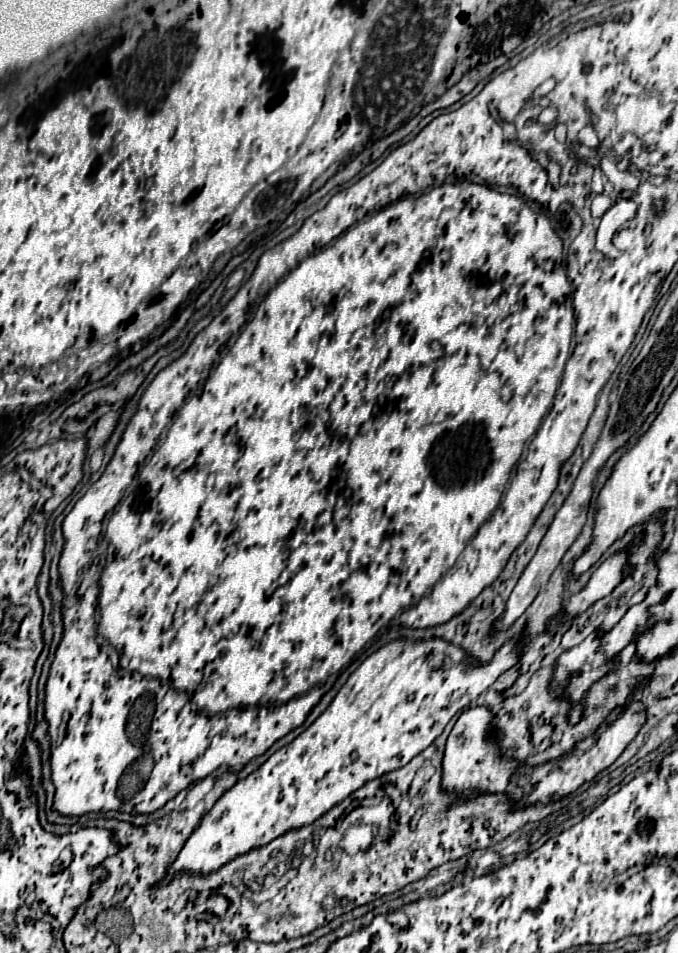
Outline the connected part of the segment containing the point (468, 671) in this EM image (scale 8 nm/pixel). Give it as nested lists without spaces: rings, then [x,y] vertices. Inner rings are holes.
[[[519,638],[511,640],[509,644],[505,644],[505,646],[497,652],[497,656],[493,658],[493,662],[487,664],[487,666],[471,666],[471,664],[467,662],[467,658],[465,658],[465,652],[463,652],[461,648],[457,648],[457,646],[449,644],[449,642],[445,642],[445,640],[427,640],[427,642],[395,640],[395,642],[389,642],[387,646],[383,646],[381,650],[377,650],[375,654],[371,654],[371,656],[349,676],[347,684],[339,690],[339,694],[335,696],[335,700],[331,702],[331,706],[329,706],[303,734],[299,734],[291,744],[283,746],[283,748],[277,750],[273,756],[269,756],[267,762],[265,762],[263,766],[259,766],[259,768],[257,768],[255,772],[251,772],[247,778],[239,780],[233,788],[229,788],[229,790],[217,800],[217,804],[201,818],[201,824],[191,832],[189,840],[185,840],[185,844],[183,844],[183,848],[181,848],[177,860],[173,860],[173,864],[169,866],[169,872],[165,874],[165,878],[161,878],[155,886],[167,886],[167,884],[171,884],[171,880],[173,880],[177,874],[181,874],[181,872],[183,872],[183,874],[199,874],[199,876],[213,874],[213,872],[217,872],[219,868],[223,868],[225,864],[229,864],[229,860],[235,860],[237,856],[243,856],[245,852],[251,852],[253,848],[261,848],[261,846],[269,844],[271,840],[275,840],[277,836],[283,836],[285,832],[291,832],[291,830],[297,830],[297,828],[303,828],[303,826],[313,824],[317,818],[321,818],[325,812],[329,812],[335,804],[343,802],[351,792],[359,790],[365,782],[371,782],[371,780],[381,778],[383,774],[387,774],[387,772],[391,772],[391,770],[397,770],[397,768],[405,766],[411,758],[415,758],[417,754],[421,754],[421,752],[443,732],[443,728],[447,726],[447,722],[449,722],[461,708],[465,708],[465,706],[469,706],[471,702],[475,702],[475,700],[479,698],[479,694],[485,692],[485,690],[497,680],[499,674],[503,674],[505,670],[509,670],[513,664],[517,664],[517,660],[519,660],[519,650],[515,648],[515,642],[517,642],[517,640],[519,640]]]

